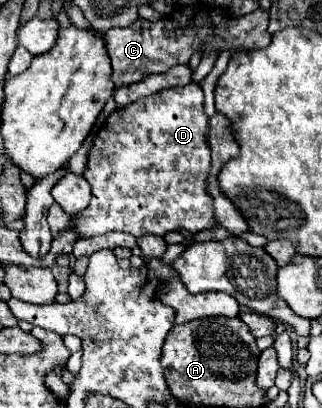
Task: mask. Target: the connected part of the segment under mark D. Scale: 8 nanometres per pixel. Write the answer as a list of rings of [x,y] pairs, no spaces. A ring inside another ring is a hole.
[[[193,82],[179,90],[163,90],[151,98],[115,110],[107,124],[95,134],[93,148],[83,173],[91,185],[91,202],[85,210],[73,216],[77,238],[91,238],[113,230],[133,234],[135,238],[153,234],[165,236],[167,232],[185,230],[197,234],[217,226],[213,214],[213,196],[207,192],[207,178],[211,170],[211,150],[207,144],[209,118],[203,112],[203,90]]]

